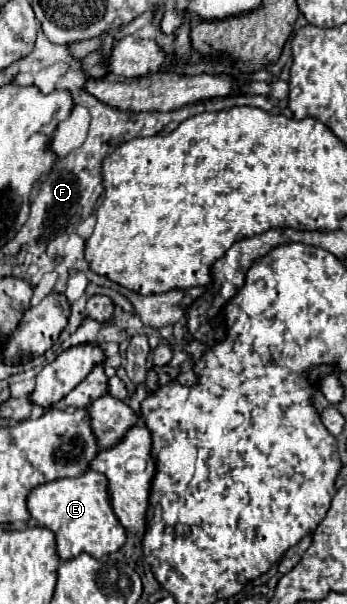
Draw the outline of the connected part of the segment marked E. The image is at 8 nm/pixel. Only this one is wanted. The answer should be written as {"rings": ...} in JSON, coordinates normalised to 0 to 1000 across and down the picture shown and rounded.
{"rings":[[[254,780],[213,793],[184,790],[184,793],[161,793],[161,796],[110,803],[81,823],[81,846],[86,846],[81,873],[138,873],[156,879],[161,896],[167,896],[167,919],[179,929],[213,925],[236,912],[288,925],[294,919],[334,916],[363,899],[363,876],[340,866],[329,843],[317,839],[317,816],[305,813],[305,790],[282,786],[282,780]]]}

